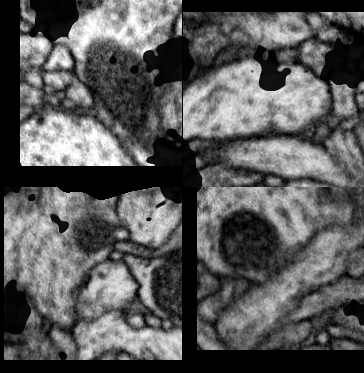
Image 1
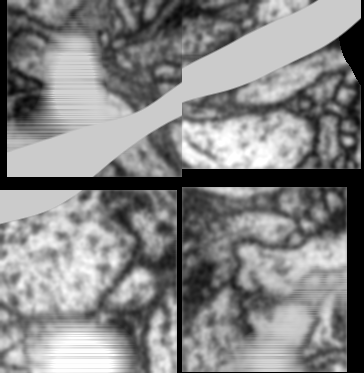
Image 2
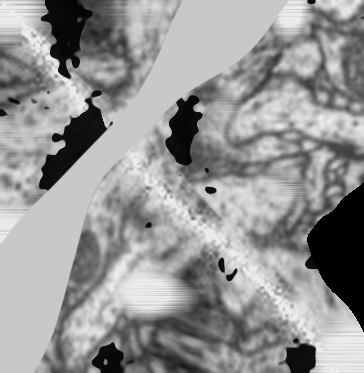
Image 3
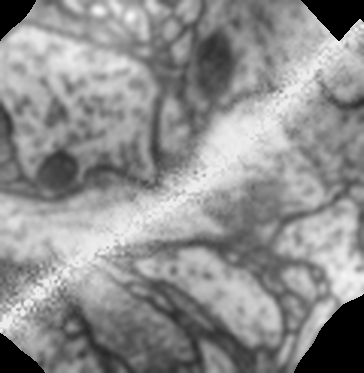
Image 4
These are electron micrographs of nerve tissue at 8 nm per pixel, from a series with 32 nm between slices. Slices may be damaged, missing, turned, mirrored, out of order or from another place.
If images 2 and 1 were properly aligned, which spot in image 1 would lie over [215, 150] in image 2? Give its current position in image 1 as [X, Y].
[213, 101]

